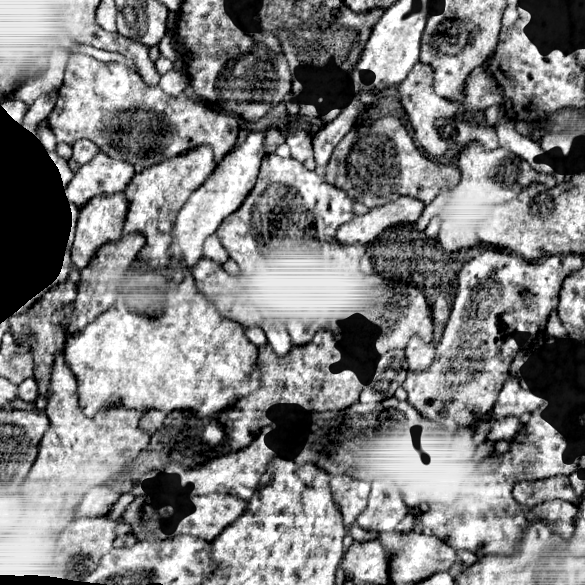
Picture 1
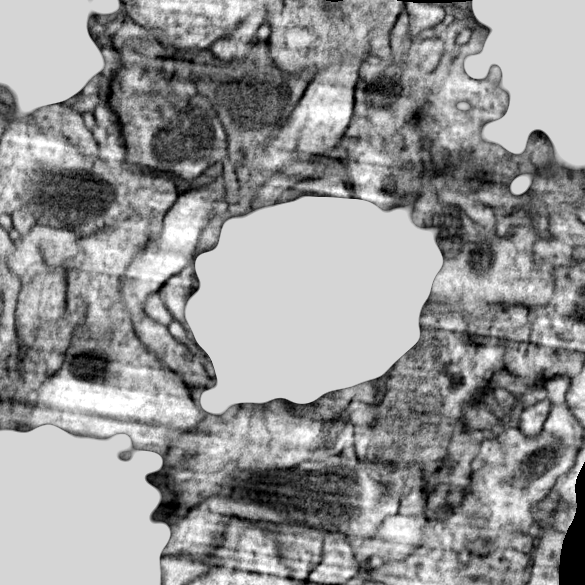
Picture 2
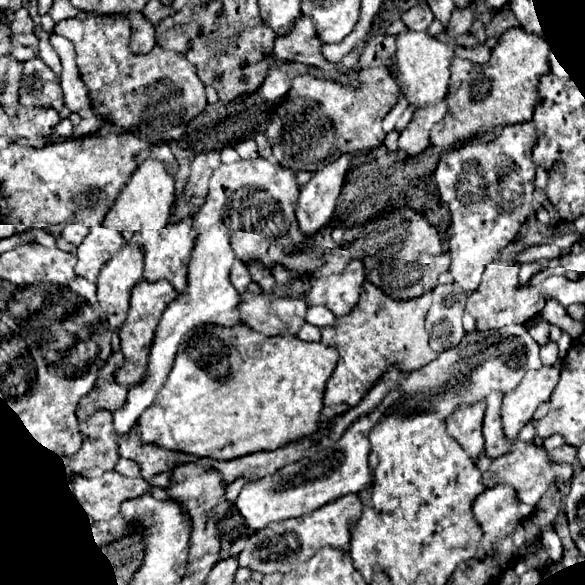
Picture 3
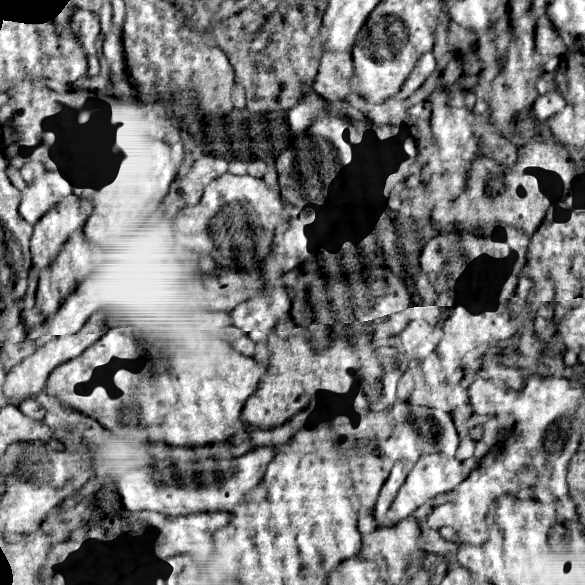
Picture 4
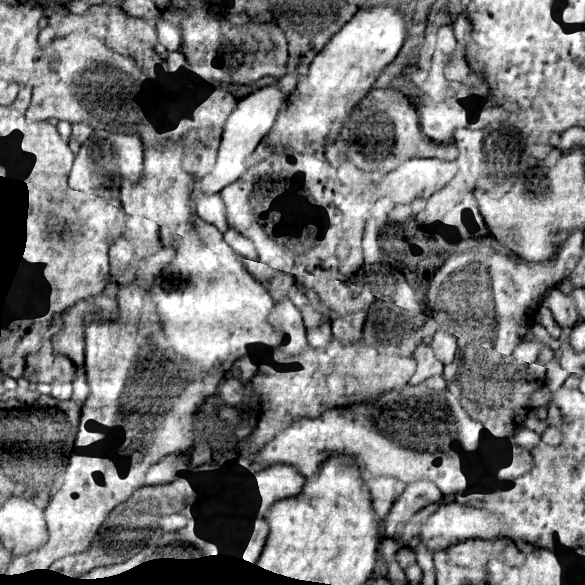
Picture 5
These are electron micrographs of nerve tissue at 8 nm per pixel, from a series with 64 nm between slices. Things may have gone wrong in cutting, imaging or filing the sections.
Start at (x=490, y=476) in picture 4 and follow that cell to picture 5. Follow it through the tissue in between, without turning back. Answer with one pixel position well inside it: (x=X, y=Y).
(x=547, y=508)

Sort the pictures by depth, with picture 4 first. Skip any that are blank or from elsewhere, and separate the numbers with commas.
4, 3, 1, 2, 5

